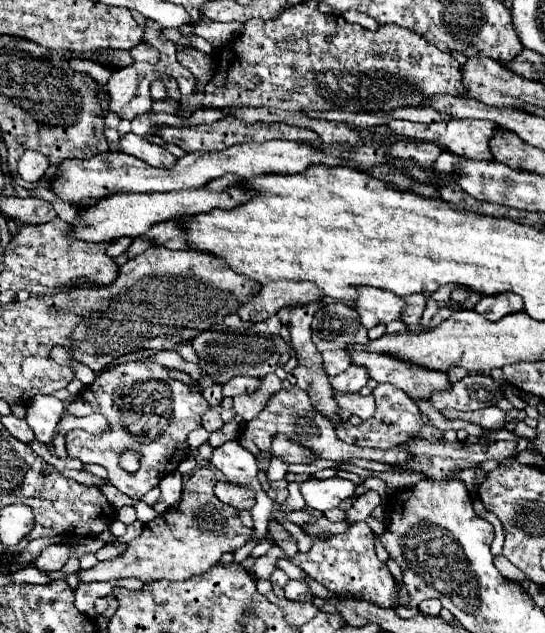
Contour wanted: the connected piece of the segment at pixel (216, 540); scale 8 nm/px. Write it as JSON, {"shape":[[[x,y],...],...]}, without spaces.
{"shape":[[[207,467],[195,469],[183,487],[181,501],[155,521],[147,523],[143,533],[129,541],[123,555],[97,563],[89,571],[79,571],[79,581],[111,581],[119,577],[137,577],[143,581],[187,581],[209,571],[223,553],[243,547],[251,539],[251,531],[243,531],[237,511],[221,503],[215,493],[215,473]]]}

